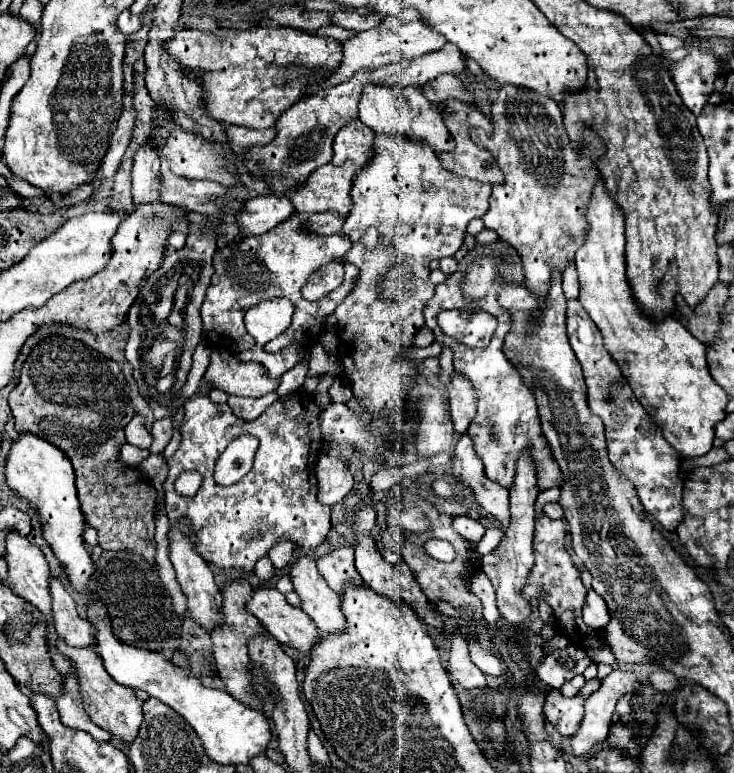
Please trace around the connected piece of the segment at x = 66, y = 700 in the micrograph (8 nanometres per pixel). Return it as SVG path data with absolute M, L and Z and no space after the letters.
M75 675L65 677L65 693L59 699L55 699L55 707L61 715L61 721L71 729L89 733L97 741L103 741L103 743L111 741L111 733L91 721L87 709L83 707L83 695L79 693L79 687L81 685Z

